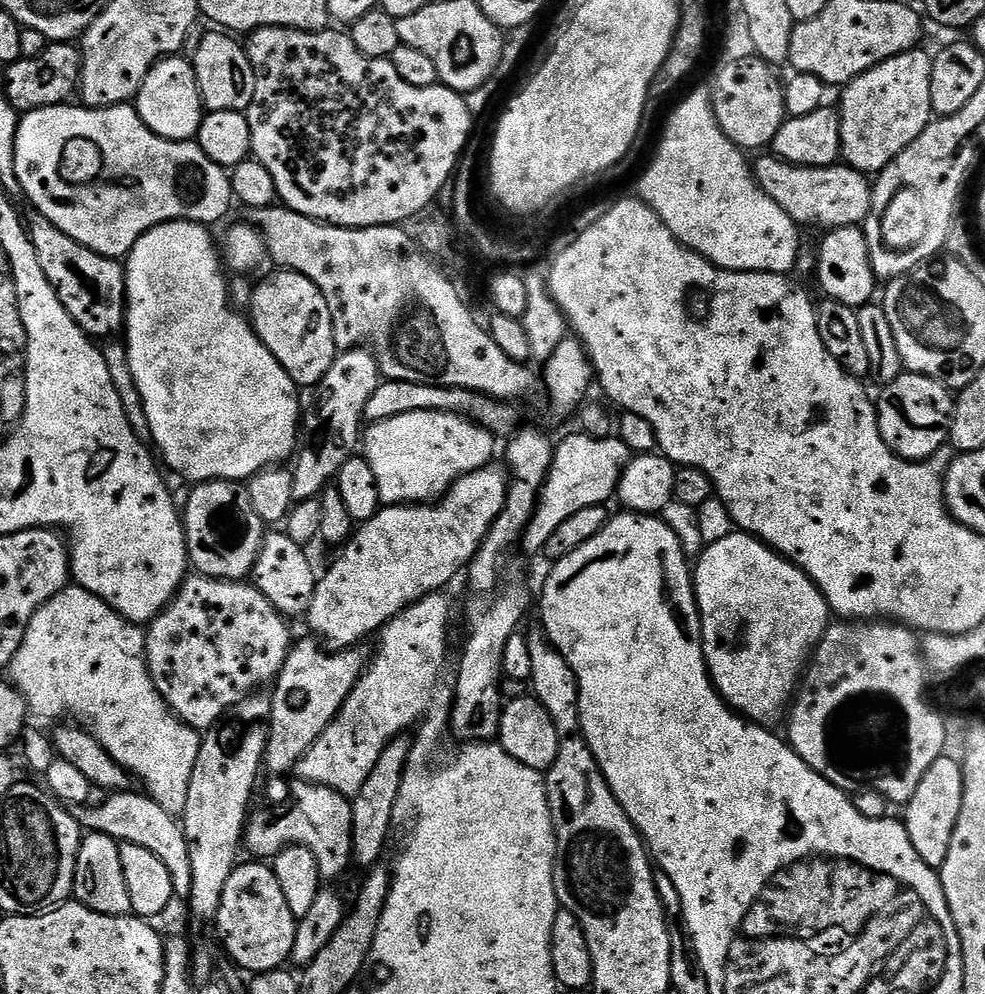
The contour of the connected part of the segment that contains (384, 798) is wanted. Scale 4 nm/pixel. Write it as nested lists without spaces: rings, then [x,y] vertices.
[[[397,738],[391,740],[378,754],[378,762],[374,762],[374,770],[370,770],[370,778],[358,790],[358,794],[351,797],[352,802],[352,858],[358,865],[361,864],[364,870],[371,870],[381,863],[384,856],[384,847],[388,844],[388,831],[392,828],[392,820],[396,816],[396,799],[400,796],[400,787],[405,770],[408,769],[408,755],[412,752],[413,741],[408,738]]]

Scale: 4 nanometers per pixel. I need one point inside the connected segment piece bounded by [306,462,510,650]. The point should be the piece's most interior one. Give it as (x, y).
(407, 552)

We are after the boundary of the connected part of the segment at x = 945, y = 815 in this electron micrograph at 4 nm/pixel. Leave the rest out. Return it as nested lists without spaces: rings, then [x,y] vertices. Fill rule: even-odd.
[[[939,756],[934,766],[930,766],[922,782],[918,782],[918,790],[914,790],[914,798],[910,798],[903,809],[904,816],[902,815],[904,829],[910,834],[910,842],[914,842],[914,850],[918,850],[918,858],[937,870],[946,862],[946,854],[950,854],[950,838],[962,810],[964,793],[964,769],[961,761],[951,760],[950,756]]]

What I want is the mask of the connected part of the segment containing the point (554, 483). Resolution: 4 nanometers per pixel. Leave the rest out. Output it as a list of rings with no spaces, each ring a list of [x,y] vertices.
[[[585,434],[568,436],[555,445],[552,454],[552,466],[544,487],[540,490],[540,499],[524,531],[522,548],[528,552],[543,553],[546,542],[553,536],[554,530],[571,518],[578,510],[586,506],[607,505],[608,499],[617,495],[620,479],[630,463],[634,453],[615,435],[592,437]]]

